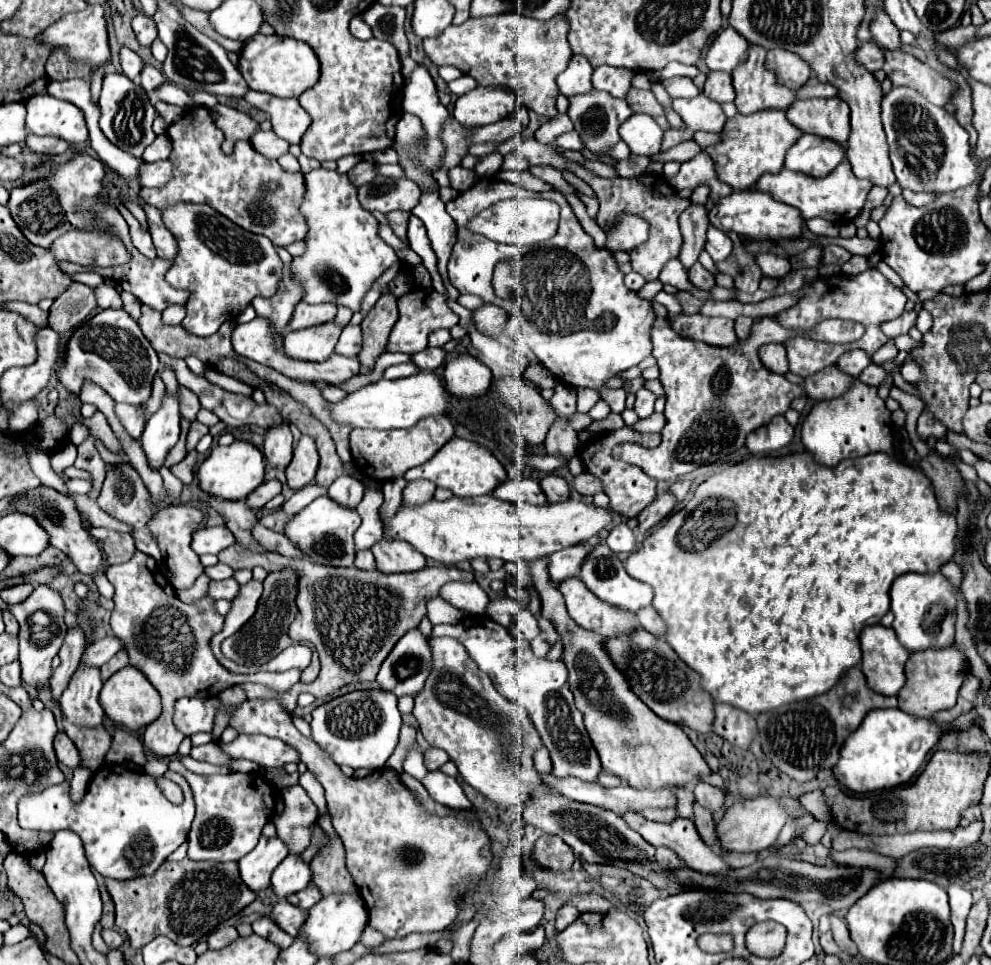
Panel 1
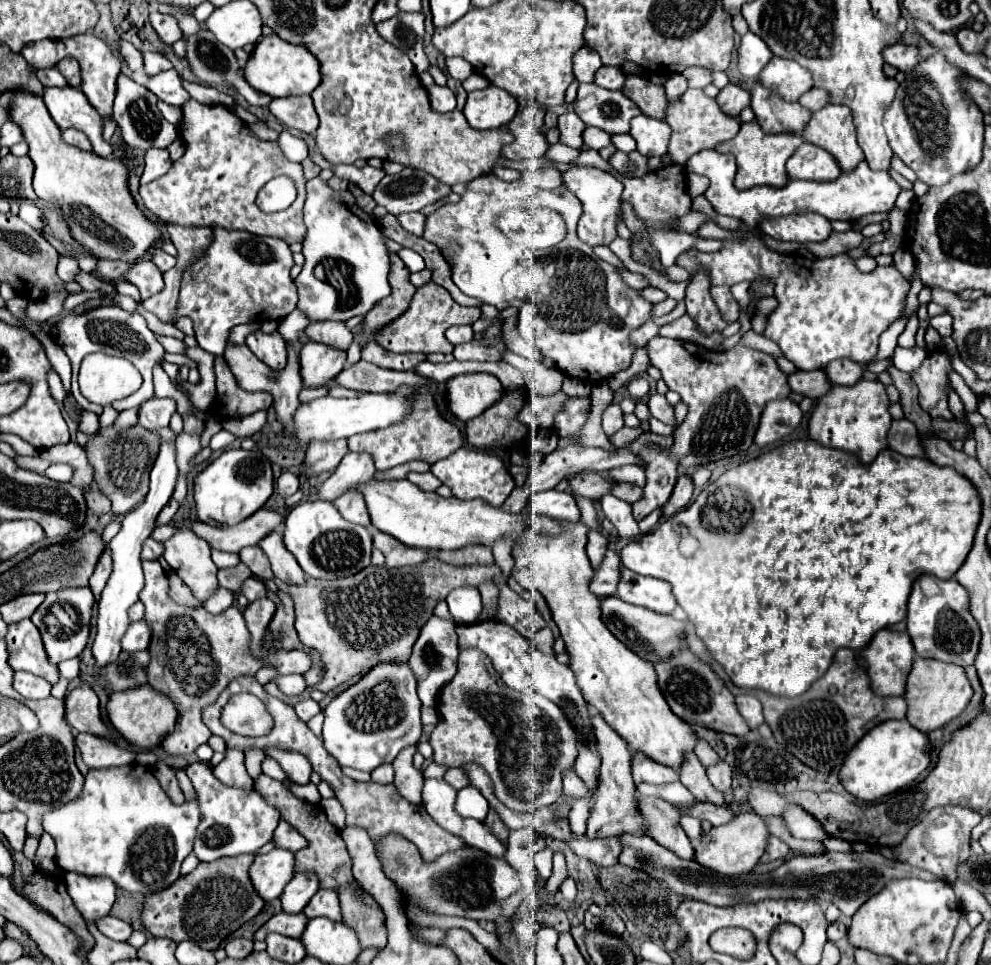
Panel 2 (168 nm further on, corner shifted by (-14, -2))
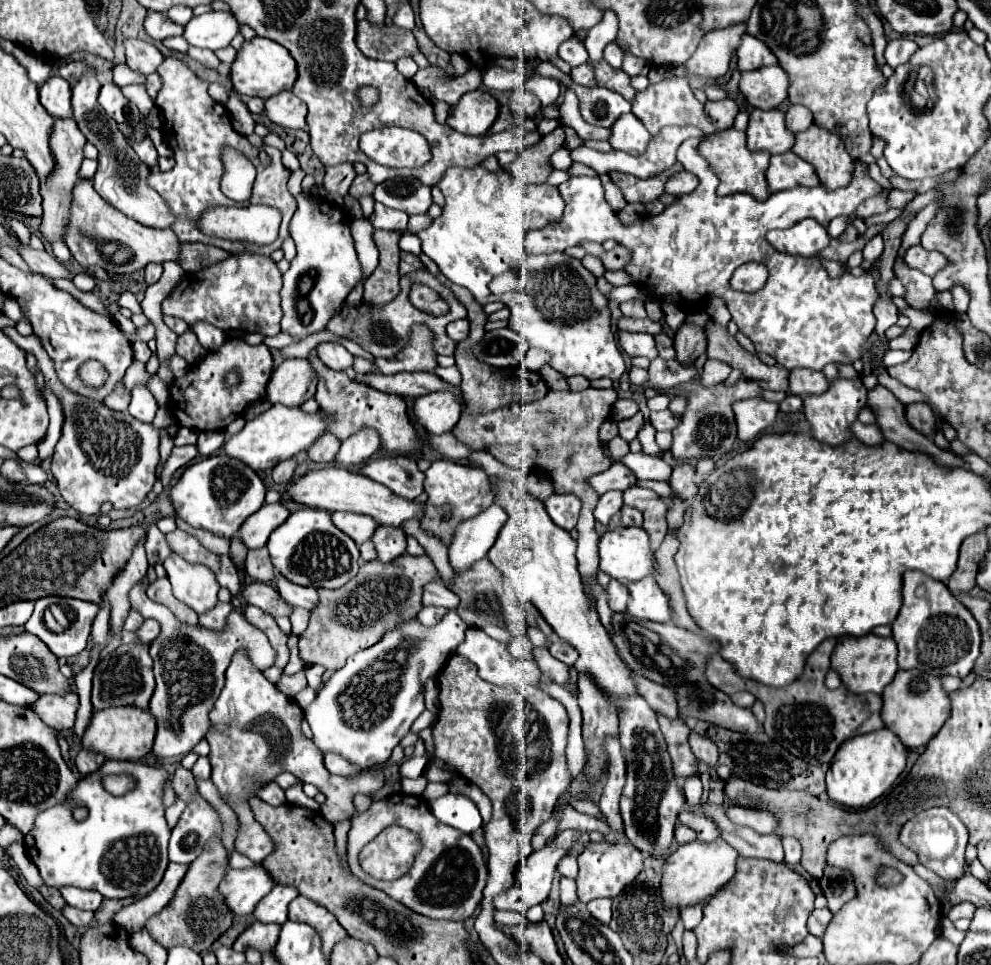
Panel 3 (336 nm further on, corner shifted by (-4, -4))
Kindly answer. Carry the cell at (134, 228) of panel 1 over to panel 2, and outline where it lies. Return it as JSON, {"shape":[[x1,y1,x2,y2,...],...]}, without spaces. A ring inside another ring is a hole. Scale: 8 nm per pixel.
{"shape":[[153,247,153,251,151,251,151,261,153,261,161,271,167,271,167,269,171,269,171,267,175,265,175,257,171,257,171,255,167,255,165,251,155,249,155,247]]}

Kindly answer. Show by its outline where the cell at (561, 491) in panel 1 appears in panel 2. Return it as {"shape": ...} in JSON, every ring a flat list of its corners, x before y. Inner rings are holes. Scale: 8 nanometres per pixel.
{"shape":[[579,473,569,479,569,491,573,495,581,495,585,499,601,499,605,493,609,493,609,487,613,483,609,479,603,479,597,473]]}

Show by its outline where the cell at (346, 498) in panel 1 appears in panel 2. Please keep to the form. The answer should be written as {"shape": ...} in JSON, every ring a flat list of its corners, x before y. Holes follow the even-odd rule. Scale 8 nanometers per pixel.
{"shape":[[349,491,345,495,341,495,339,499,333,501,333,505,339,509,339,513,351,521,351,523,359,523,359,525,365,525,369,527,371,521,369,521,369,513,367,513,367,505,363,501,363,495,359,491]]}

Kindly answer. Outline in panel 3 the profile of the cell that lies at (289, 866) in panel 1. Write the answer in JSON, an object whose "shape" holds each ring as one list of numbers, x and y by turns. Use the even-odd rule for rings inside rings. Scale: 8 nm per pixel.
{"shape":[[275,885,273,891,269,891,269,895,265,895,261,899,261,903,257,903,253,917,259,923,277,923,283,925,287,921,287,905,297,897,297,889,289,887,289,885]]}

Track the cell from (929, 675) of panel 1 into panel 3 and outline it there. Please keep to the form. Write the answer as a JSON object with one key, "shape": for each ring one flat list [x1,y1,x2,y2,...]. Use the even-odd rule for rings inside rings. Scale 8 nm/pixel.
{"shape":[[917,669,897,671,893,681,889,683,889,687,885,687,881,695,883,695,881,719,885,723,885,729,893,731,907,749,925,747,943,727,951,713,951,701,947,691,941,687,941,679]]}

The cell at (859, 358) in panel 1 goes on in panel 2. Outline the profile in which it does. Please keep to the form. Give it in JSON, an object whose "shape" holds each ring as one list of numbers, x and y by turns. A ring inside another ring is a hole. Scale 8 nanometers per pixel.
{"shape":[[837,359,825,367,827,377,835,385,855,385,859,379,863,379,863,371,865,367,851,359]]}

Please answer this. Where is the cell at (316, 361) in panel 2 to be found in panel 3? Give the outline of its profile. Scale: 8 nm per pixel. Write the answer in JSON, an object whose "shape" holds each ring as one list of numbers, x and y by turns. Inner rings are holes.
{"shape":[[287,359,273,369,265,389,269,403,281,403,287,407,303,405,315,395,317,377,307,359]]}

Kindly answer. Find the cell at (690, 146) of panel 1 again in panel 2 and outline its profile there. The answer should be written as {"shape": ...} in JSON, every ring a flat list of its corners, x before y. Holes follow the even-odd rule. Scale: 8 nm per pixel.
{"shape":[[753,119,749,123,741,123,741,131,725,141,715,145,715,151,735,155,737,172,734,185,737,189,749,189,755,185,769,185,769,187,783,187,787,183,787,159,795,153,795,149,803,143,803,137,799,133,763,133,761,125]]}

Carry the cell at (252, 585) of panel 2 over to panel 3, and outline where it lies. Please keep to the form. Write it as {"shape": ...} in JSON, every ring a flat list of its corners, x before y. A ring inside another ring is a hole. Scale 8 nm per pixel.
{"shape":[[267,583,247,585,243,591,243,597,247,599,247,603,261,607,263,611,271,613,273,617,281,617,281,615,289,617,293,613,293,605,289,605,285,599,281,599,277,589]]}

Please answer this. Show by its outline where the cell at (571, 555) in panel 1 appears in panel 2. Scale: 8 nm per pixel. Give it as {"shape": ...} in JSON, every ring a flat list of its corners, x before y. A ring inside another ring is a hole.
{"shape":[[607,551,601,565,595,569,595,573,591,577,589,589,597,597,607,597,607,595,615,593,617,583,619,583,619,559,613,551]]}

